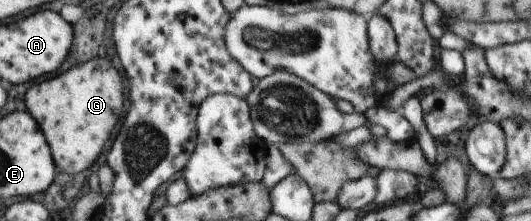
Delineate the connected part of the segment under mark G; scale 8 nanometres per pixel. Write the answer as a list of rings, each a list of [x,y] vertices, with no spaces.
[[[100,59],[86,61],[82,65],[74,65],[66,69],[66,73],[60,73],[48,81],[36,83],[28,95],[24,95],[26,109],[32,113],[32,117],[42,125],[42,131],[46,133],[46,139],[50,141],[50,149],[54,151],[54,161],[57,167],[64,170],[68,177],[88,169],[98,155],[102,153],[106,141],[110,139],[110,131],[116,125],[116,121],[122,115],[124,109],[124,95],[122,95],[122,79],[116,69],[112,69],[108,63]]]

